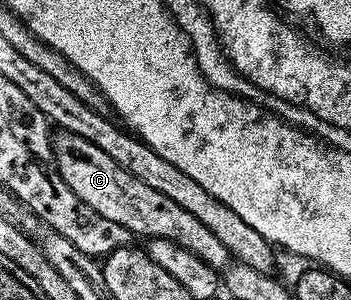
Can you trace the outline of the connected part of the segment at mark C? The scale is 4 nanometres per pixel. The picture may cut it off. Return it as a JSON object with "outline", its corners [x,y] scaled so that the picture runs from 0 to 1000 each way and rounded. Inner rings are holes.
{"outline":[[[162,433],[148,450],[148,507],[160,527],[160,560],[199,617],[199,643],[222,657],[222,670],[245,670],[268,710],[302,737],[325,737],[325,750],[348,750],[348,763],[376,773],[379,787],[410,783],[413,800],[425,797],[481,797],[519,830],[541,830],[587,883],[618,897],[638,897],[652,887],[655,847],[644,817],[564,737],[564,723],[530,710],[519,683],[504,683],[499,670],[484,670],[484,657],[470,657],[464,643],[450,643],[450,630],[427,630],[427,617],[413,617],[407,603],[393,603],[325,523],[305,510],[291,510],[279,483],[265,483],[259,470],[245,470],[245,457],[222,457],[197,437]]]}

